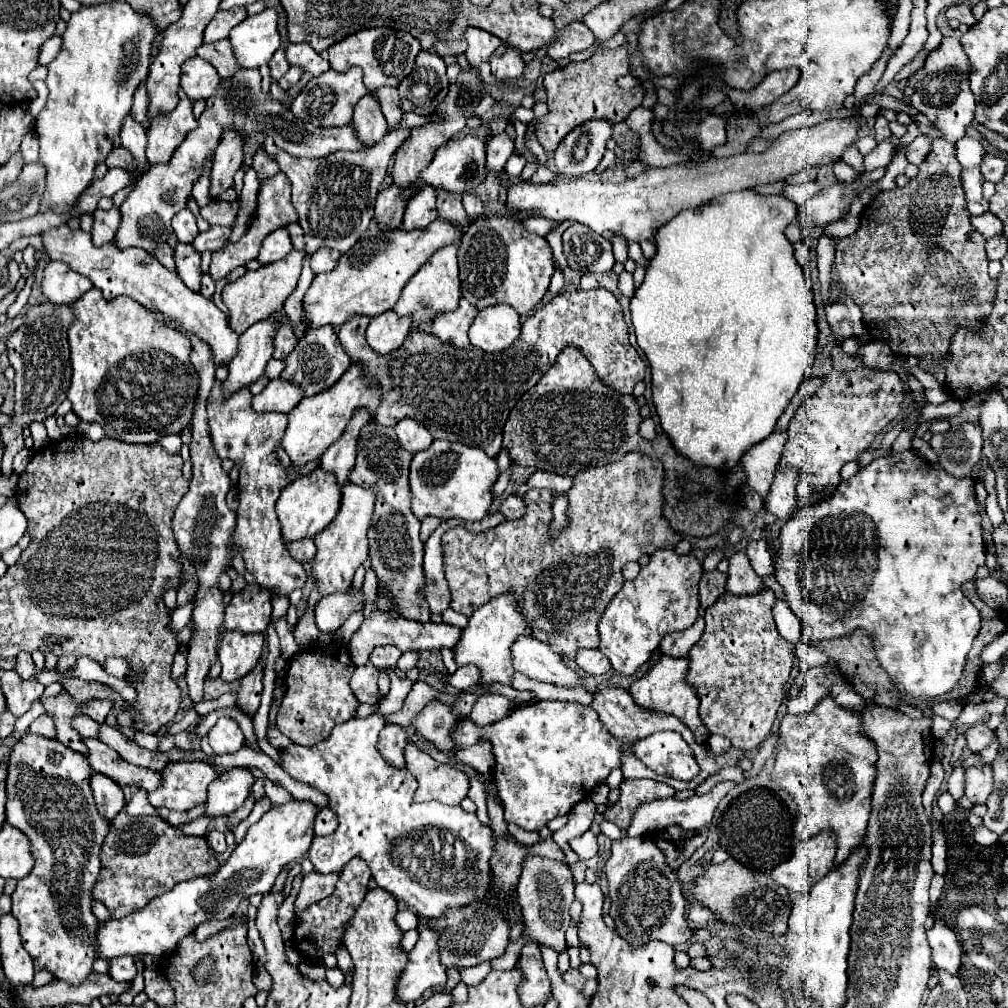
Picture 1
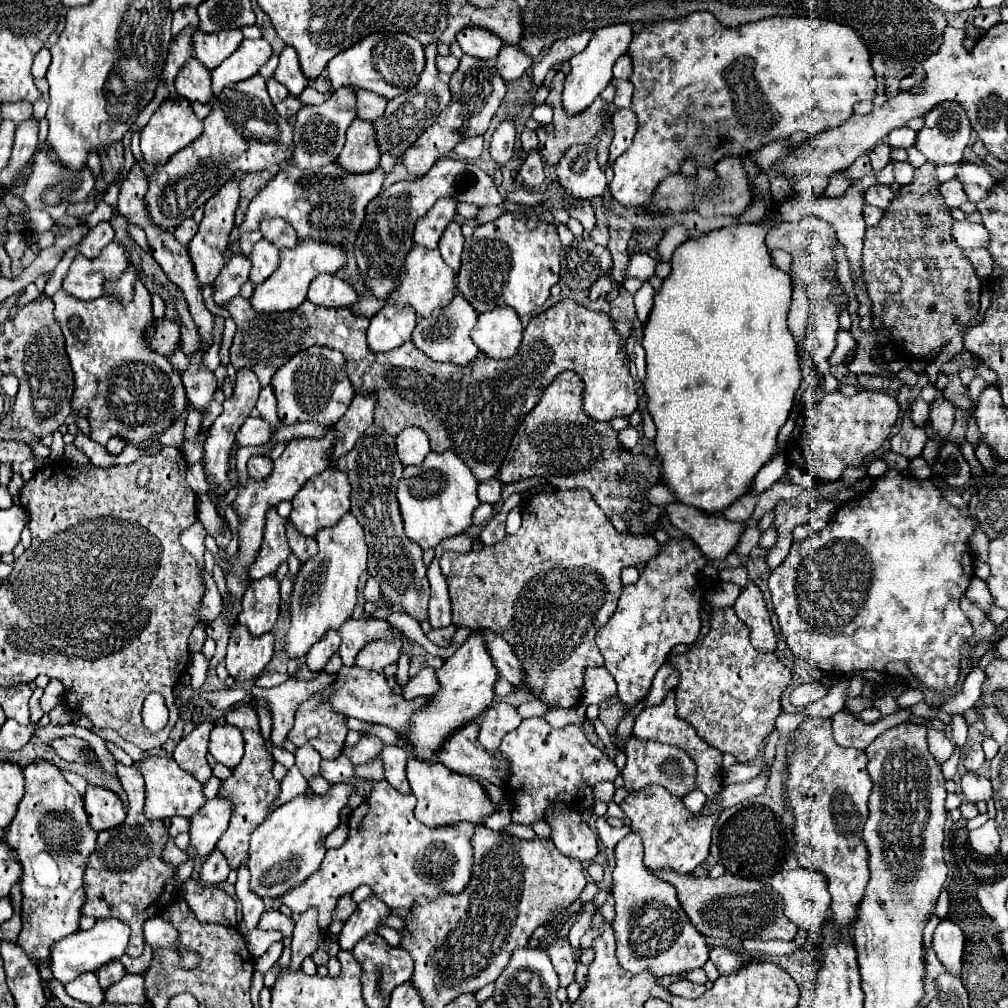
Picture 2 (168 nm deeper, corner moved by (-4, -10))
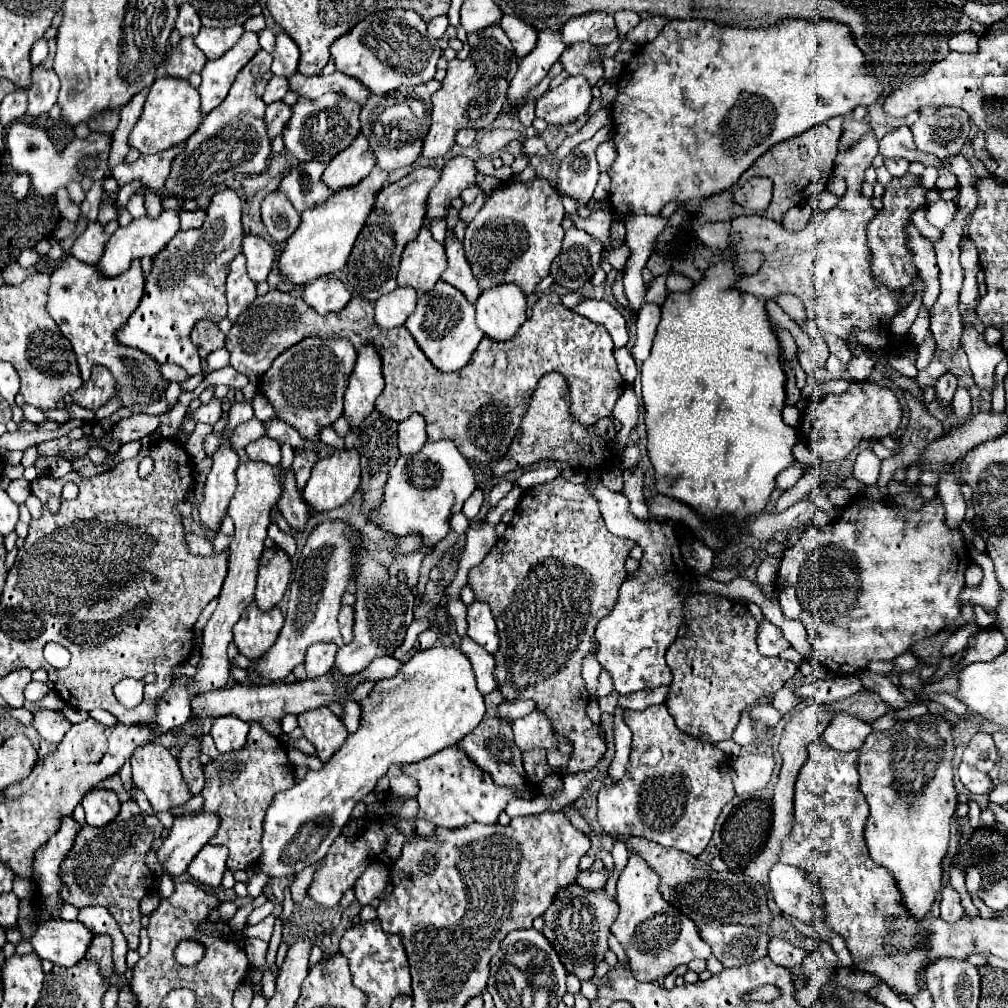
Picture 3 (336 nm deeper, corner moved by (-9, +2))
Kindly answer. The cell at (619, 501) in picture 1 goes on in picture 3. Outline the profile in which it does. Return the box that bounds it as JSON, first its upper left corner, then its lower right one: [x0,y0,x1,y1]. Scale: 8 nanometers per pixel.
[468,478,636,774]

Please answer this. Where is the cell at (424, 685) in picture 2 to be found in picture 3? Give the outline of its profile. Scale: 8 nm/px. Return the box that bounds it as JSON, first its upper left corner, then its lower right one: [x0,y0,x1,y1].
[348,656,400,688]

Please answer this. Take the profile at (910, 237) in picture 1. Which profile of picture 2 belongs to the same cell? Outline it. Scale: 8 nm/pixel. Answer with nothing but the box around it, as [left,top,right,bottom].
[863,162,981,362]

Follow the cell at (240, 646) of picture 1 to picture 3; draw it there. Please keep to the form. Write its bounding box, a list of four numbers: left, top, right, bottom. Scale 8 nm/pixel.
[234,602,284,660]

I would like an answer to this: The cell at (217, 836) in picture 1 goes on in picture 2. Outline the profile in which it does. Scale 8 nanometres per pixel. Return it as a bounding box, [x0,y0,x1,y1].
[199,850,231,884]

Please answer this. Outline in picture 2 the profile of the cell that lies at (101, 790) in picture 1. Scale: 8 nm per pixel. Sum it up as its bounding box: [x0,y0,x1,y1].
[85,784,125,832]

